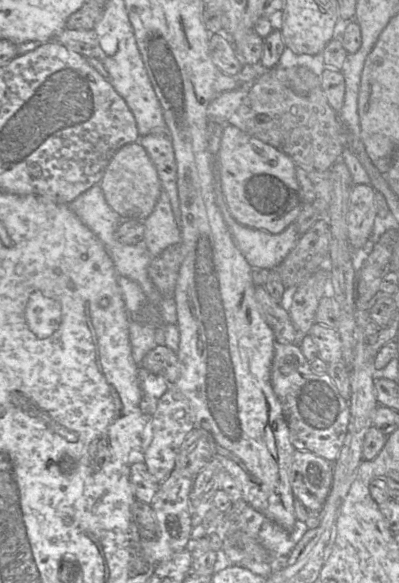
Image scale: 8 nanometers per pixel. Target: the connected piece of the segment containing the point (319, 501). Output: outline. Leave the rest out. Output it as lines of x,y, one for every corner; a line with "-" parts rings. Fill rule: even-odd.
295,450
290,467
293,496
308,510
320,512
333,481
333,463
307,450

